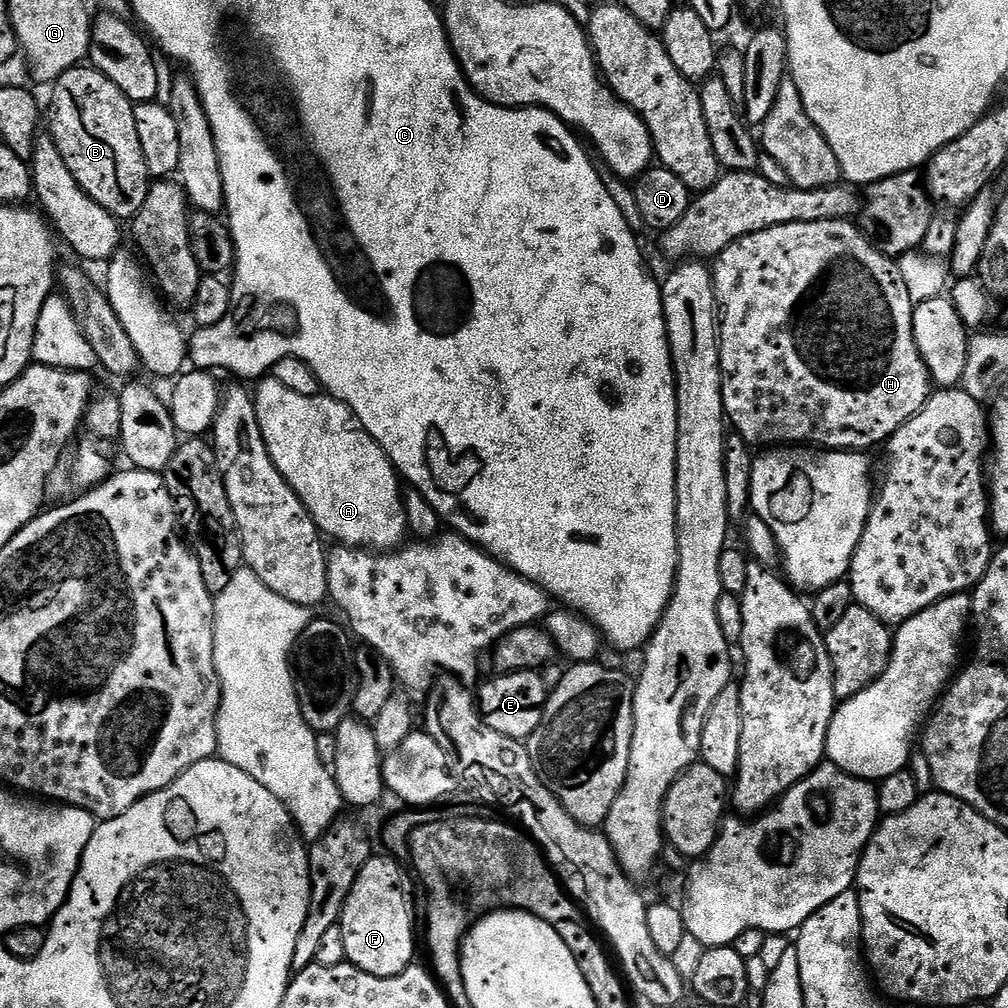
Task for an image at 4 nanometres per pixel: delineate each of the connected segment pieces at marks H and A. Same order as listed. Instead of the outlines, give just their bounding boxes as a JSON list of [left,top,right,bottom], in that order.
[[712,220,934,450],[254,378,408,550]]

